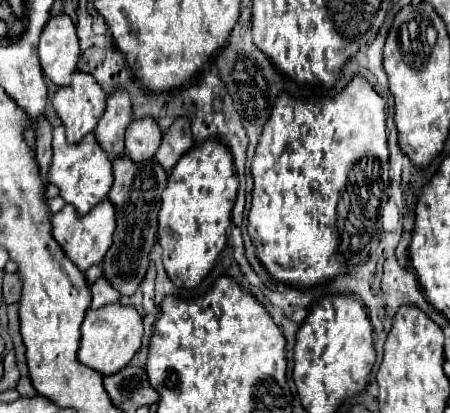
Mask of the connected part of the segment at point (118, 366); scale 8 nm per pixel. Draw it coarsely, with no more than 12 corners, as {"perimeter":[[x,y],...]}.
{"perimeter":[[119,302],[87,310],[79,362],[115,374],[141,348],[143,322]]}

